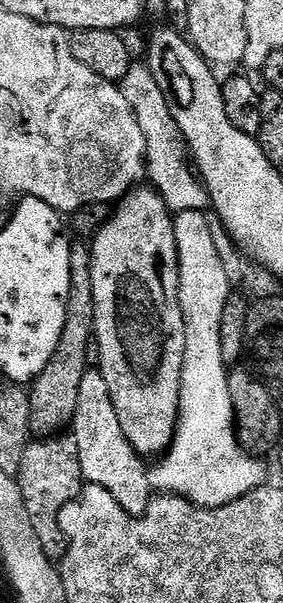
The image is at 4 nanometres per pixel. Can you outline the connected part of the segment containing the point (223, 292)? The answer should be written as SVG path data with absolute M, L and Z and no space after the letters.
M205 210L179 212L173 219L175 244L179 252L179 300L187 332L183 376L179 392L177 430L161 462L149 471L154 491L178 494L196 506L219 508L266 485L265 466L260 457L247 453L237 441L233 424L229 370L219 349L223 308L231 293L226 269L215 248L209 214Z

